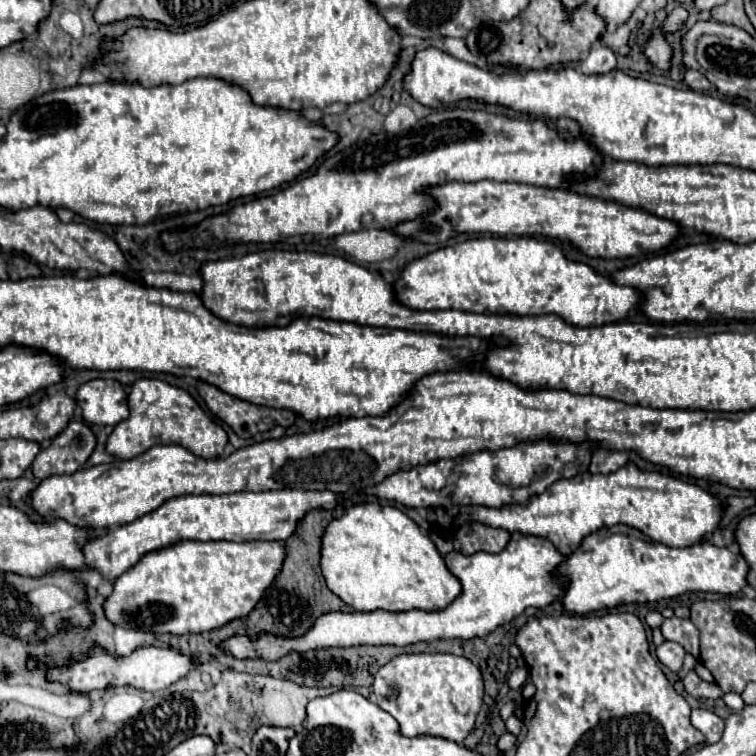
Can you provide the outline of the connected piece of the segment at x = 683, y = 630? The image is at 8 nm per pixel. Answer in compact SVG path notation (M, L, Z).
M672 616L672 618L664 620L660 630L666 640L678 642L686 652L690 652L698 660L698 654L700 654L698 652L698 628L690 620Z

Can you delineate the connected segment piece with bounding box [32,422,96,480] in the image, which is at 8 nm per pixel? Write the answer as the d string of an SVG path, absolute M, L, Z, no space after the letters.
M70 422L66 432L58 434L52 444L42 450L34 462L32 472L38 480L52 474L72 474L84 466L96 446L96 436L84 422Z

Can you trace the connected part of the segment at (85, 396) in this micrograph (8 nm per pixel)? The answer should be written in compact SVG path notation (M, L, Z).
M90 380L76 392L76 404L90 424L116 426L128 418L126 392L116 380Z

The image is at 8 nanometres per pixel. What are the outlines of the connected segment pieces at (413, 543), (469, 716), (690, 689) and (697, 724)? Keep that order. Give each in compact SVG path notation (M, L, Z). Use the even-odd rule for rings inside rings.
M378 502L352 504L344 508L340 518L328 522L322 534L320 568L328 588L360 612L372 612L376 608L392 612L406 612L412 608L442 610L462 592L460 582L448 572L444 558L436 550L434 542L420 532L418 524L412 522L402 510L394 506L380 506Z
M402 654L378 670L374 696L376 704L400 722L402 736L438 736L460 744L474 728L482 706L484 682L480 670L464 656Z
M690 670L684 676L684 688L694 698L722 698L724 696L724 692L718 688L718 684L708 684L708 682L700 680L694 670Z
M698 708L698 710L692 710L690 720L692 720L692 726L704 734L706 744L714 744L720 740L722 732L724 732L724 718L720 718L718 714L714 714L710 710Z

